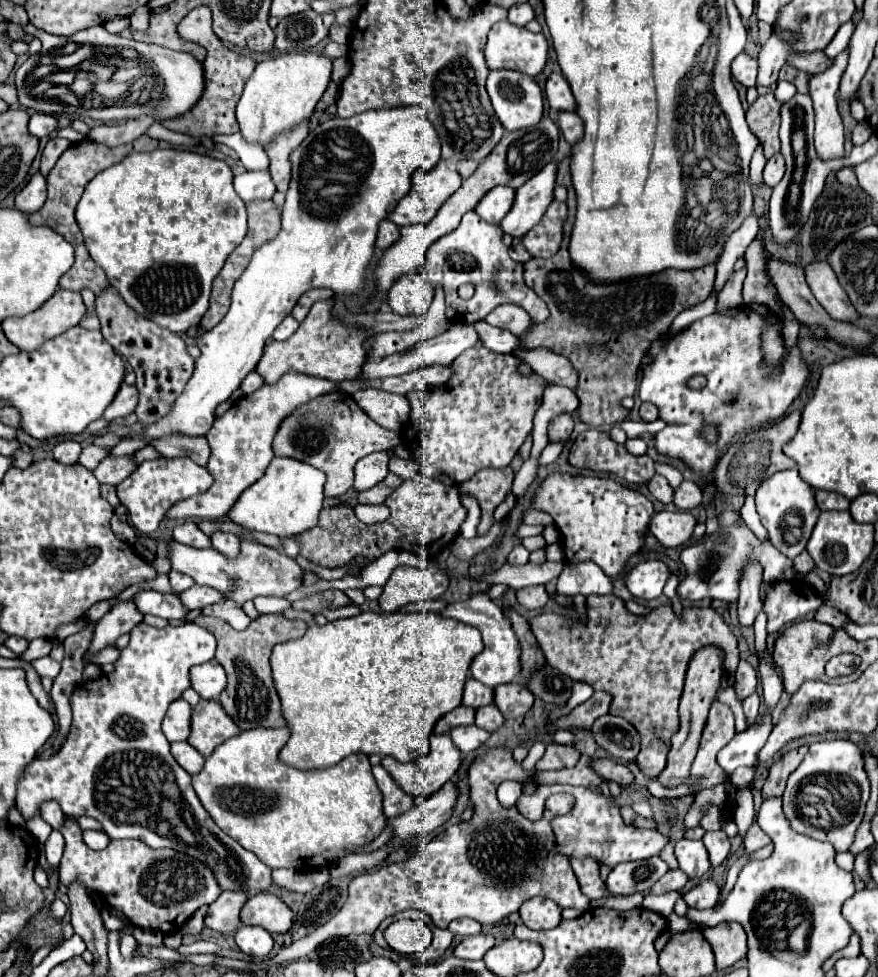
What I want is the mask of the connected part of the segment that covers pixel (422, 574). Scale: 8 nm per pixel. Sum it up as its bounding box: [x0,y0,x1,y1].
[377,567,449,611]

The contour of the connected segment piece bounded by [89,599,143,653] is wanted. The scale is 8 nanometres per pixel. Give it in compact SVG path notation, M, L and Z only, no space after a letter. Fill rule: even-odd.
M119 601L111 607L109 613L103 615L103 619L97 621L95 627L95 637L91 641L91 649L89 653L101 651L103 647L111 645L119 635L129 633L135 625L139 625L143 621L143 613L137 609L135 601Z

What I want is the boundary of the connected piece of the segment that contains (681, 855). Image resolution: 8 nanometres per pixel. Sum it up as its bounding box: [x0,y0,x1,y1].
[675,839,711,877]

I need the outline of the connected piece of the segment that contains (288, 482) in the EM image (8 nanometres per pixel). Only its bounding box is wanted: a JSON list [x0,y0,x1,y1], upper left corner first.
[227,457,325,537]

